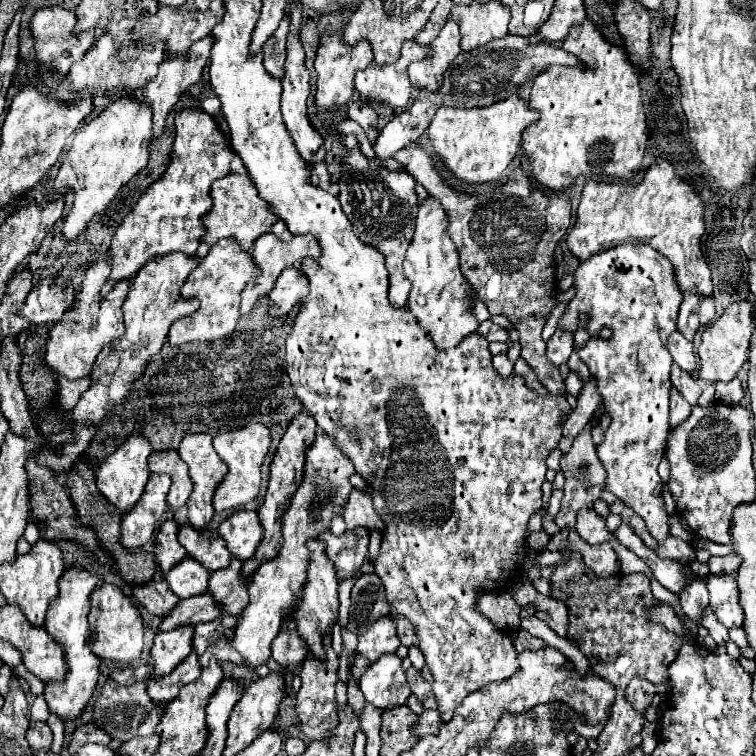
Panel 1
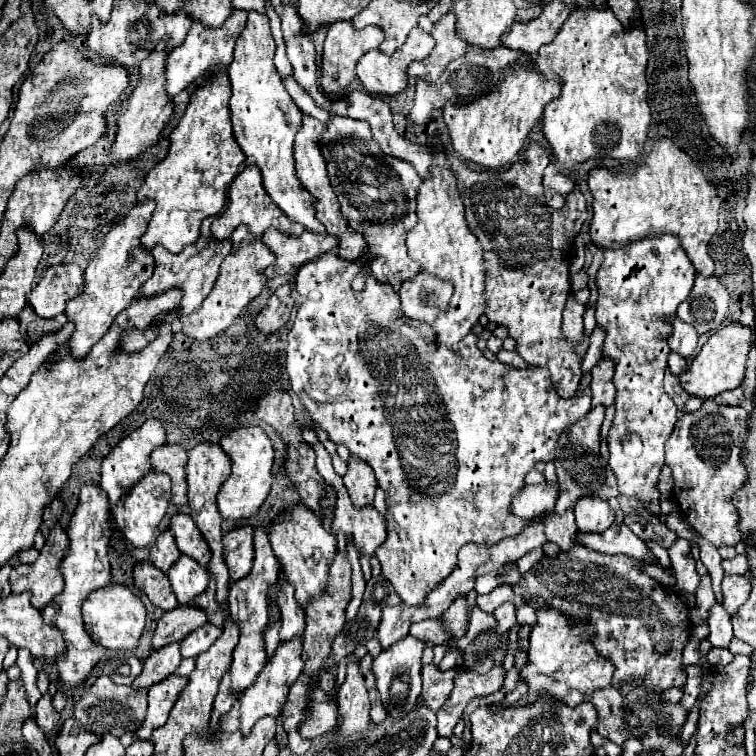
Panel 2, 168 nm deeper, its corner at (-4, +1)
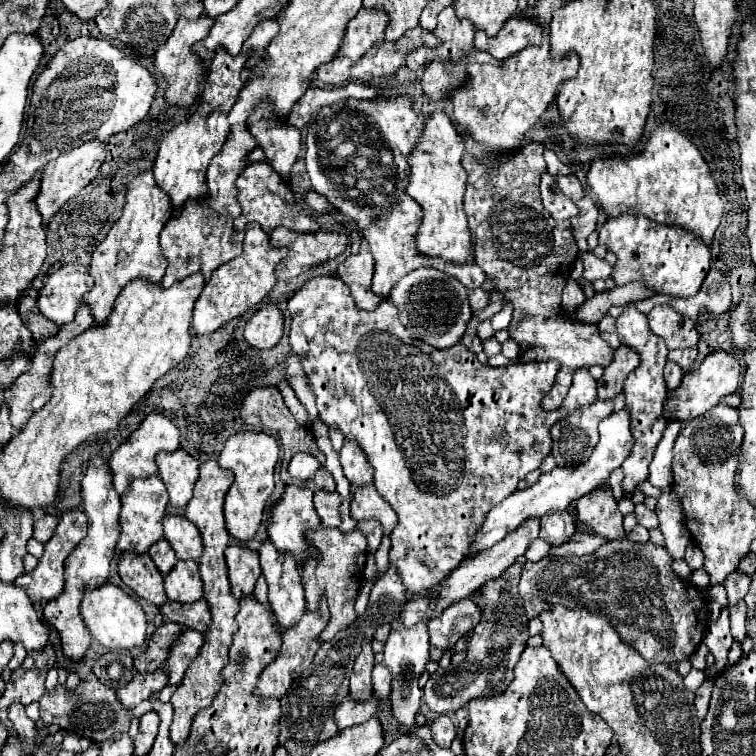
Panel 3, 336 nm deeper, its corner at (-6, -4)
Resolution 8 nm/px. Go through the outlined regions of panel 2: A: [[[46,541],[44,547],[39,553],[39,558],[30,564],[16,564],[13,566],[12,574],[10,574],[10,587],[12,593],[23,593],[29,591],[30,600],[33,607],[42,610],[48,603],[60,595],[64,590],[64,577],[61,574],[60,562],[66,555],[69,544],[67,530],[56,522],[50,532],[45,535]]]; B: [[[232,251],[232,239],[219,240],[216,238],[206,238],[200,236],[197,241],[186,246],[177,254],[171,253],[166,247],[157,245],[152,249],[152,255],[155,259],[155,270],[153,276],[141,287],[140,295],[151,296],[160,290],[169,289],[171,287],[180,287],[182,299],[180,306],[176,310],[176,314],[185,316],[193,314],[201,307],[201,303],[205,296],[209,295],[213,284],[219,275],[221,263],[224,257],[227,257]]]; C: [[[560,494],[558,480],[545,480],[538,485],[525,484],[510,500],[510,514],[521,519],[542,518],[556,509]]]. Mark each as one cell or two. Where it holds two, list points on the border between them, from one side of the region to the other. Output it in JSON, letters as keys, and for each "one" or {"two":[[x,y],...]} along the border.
{"A":"one","B":"one","C":"one"}

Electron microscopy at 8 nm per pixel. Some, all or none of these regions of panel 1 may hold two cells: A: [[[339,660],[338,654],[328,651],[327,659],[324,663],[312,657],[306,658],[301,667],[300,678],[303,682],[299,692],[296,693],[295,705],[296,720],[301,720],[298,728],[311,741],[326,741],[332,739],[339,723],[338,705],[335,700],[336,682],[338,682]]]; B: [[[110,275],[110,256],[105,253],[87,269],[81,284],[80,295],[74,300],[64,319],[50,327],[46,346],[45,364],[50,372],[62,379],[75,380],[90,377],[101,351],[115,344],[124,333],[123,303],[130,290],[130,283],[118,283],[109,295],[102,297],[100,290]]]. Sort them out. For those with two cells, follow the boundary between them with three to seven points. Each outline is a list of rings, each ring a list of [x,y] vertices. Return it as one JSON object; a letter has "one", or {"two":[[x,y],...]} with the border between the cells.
{"A":"one","B":"one"}

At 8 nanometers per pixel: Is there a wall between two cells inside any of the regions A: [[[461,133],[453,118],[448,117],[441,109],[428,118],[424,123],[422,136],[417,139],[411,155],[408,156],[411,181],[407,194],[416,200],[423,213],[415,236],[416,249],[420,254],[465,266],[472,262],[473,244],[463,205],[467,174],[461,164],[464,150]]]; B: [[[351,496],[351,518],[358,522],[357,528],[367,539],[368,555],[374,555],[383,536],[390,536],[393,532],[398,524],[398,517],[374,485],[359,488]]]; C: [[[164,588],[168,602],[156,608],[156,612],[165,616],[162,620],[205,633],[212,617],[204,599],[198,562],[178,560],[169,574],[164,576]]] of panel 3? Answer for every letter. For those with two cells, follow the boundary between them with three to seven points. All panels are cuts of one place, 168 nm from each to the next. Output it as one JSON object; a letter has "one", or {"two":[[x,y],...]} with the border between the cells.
{"A":"one","B":{"two":[[358,523],[361,520],[375,520],[380,525],[384,535]]},"C":{"two":[[203,597],[201,596],[190,603],[168,601]]}}

